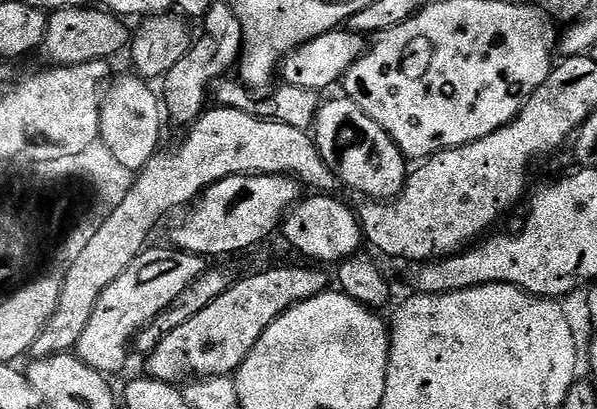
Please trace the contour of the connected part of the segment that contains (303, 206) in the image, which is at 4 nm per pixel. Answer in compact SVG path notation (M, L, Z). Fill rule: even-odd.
M335 195L311 196L315 197L304 196L283 218L281 234L284 239L303 256L300 258L311 263L338 263L345 257L354 257L365 245L363 228L359 225L356 210L331 197Z

